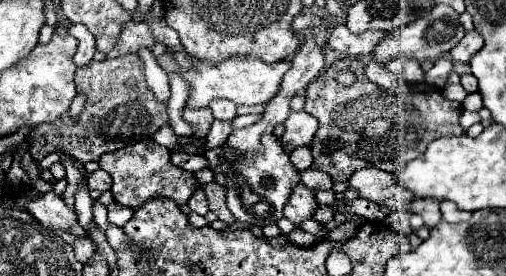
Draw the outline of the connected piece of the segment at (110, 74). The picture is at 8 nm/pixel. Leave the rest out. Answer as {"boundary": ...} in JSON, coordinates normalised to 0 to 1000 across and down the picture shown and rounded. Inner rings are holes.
{"boundary":[[[247,196],[200,225],[184,217],[148,261],[148,304],[152,326],[172,348],[164,406],[152,435],[121,420],[105,449],[69,457],[57,478],[65,580],[81,580],[113,529],[125,529],[136,565],[164,594],[196,587],[204,558],[247,536],[247,522],[267,522],[271,507],[294,507],[318,457],[334,449],[330,377],[314,370],[291,312],[283,225],[271,196]]]}

